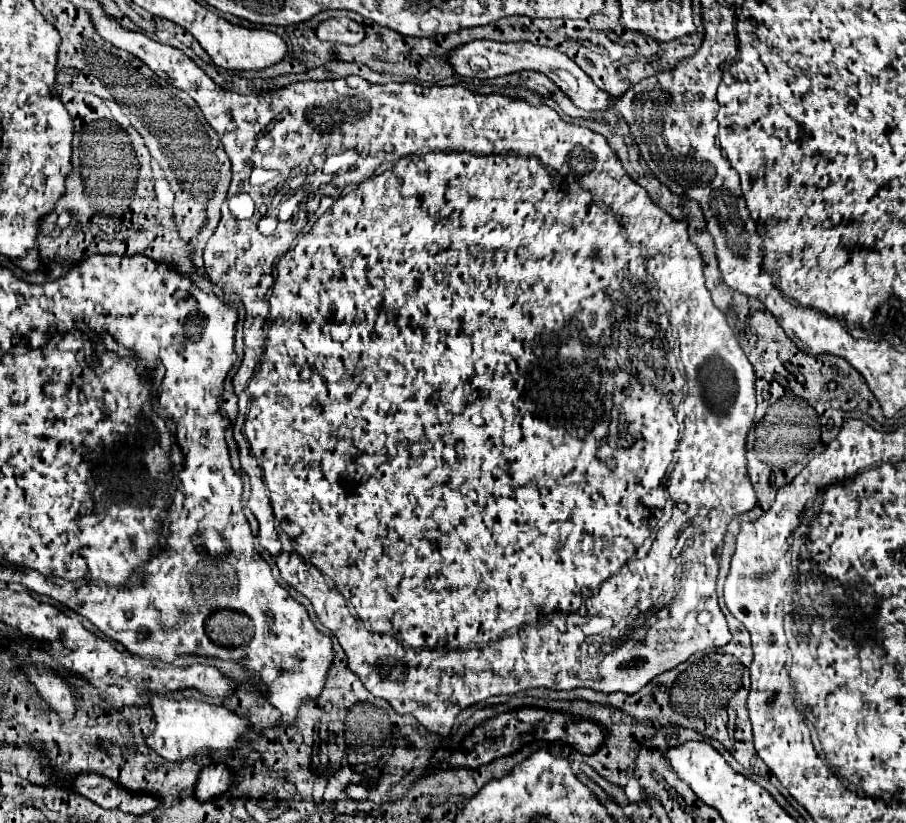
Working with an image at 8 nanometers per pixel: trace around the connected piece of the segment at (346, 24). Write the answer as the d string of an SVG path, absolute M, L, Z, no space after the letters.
M327 19L321 21L315 29L315 35L319 41L331 41L331 43L347 43L355 45L365 37L363 25L355 23L353 19Z

